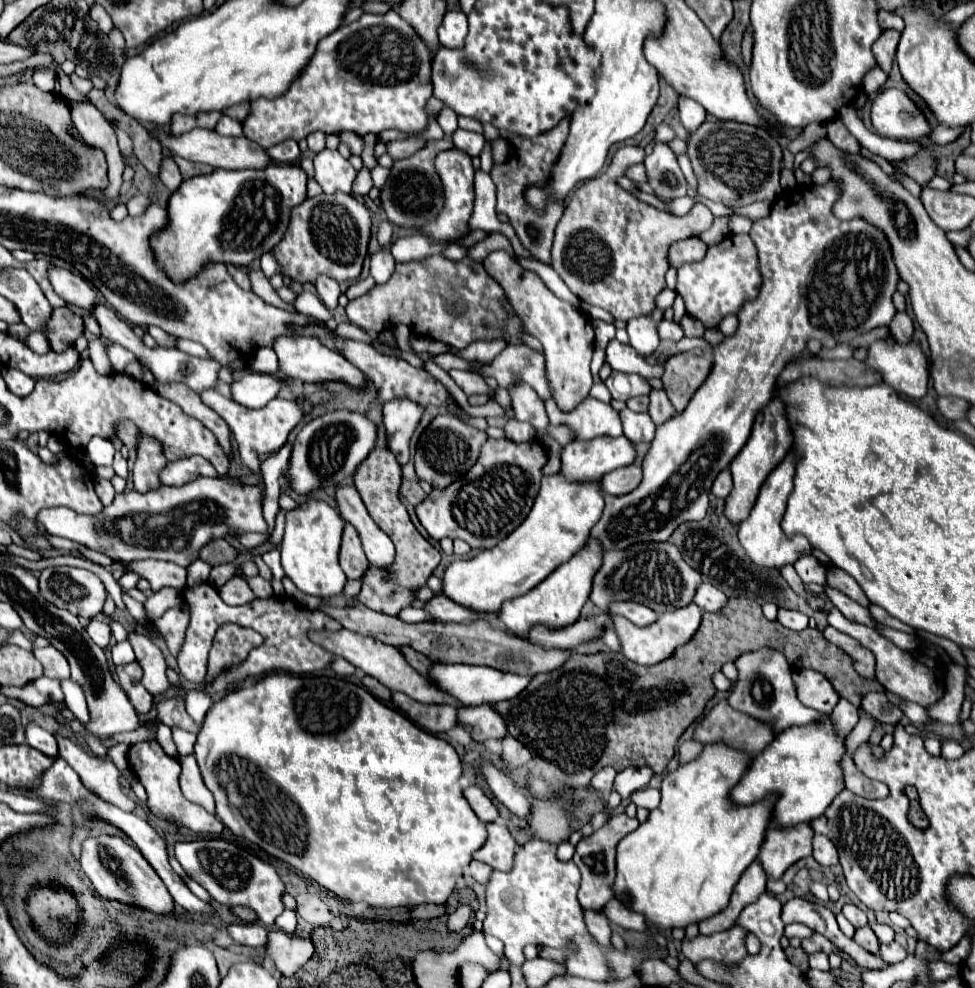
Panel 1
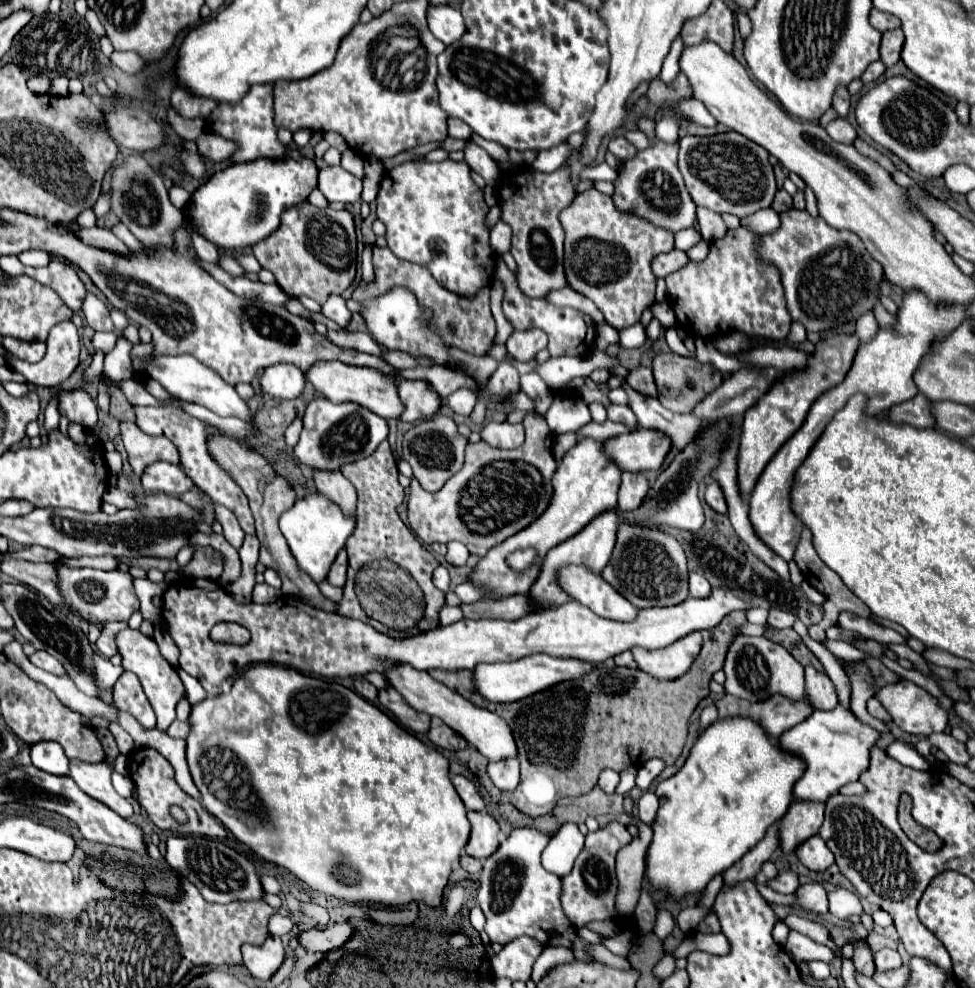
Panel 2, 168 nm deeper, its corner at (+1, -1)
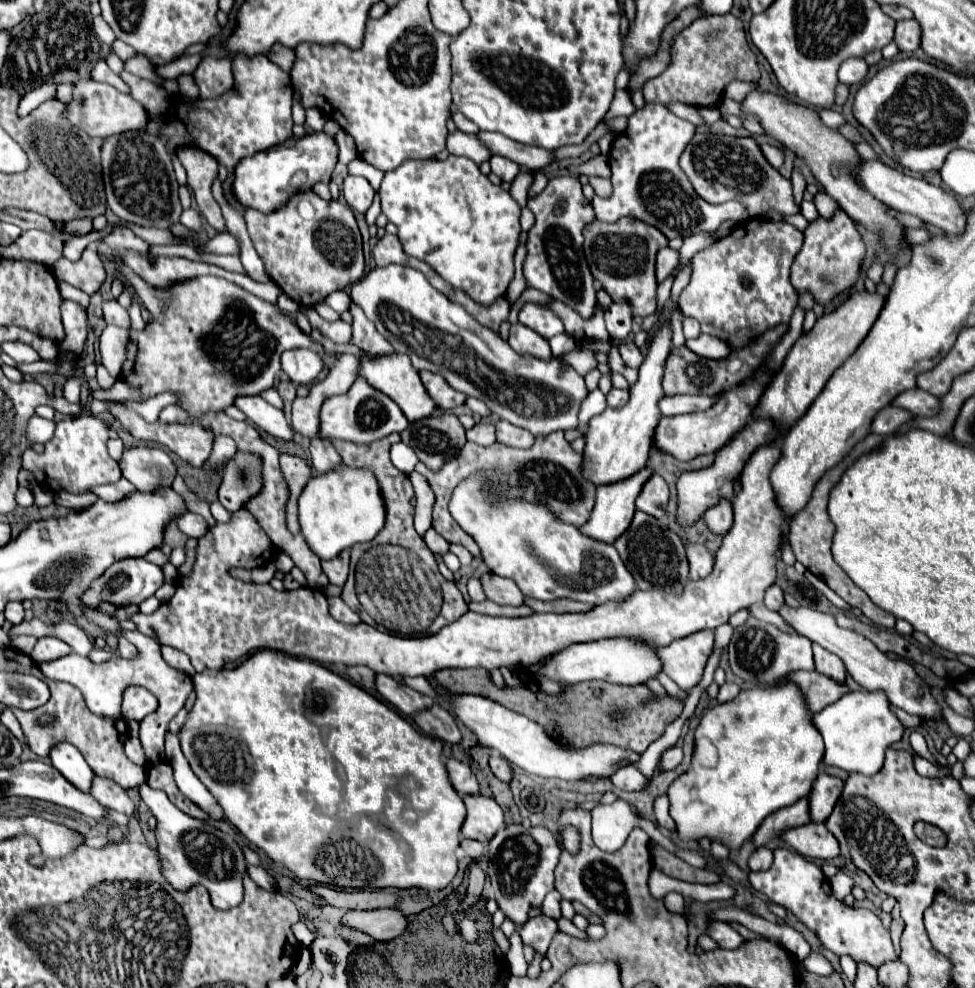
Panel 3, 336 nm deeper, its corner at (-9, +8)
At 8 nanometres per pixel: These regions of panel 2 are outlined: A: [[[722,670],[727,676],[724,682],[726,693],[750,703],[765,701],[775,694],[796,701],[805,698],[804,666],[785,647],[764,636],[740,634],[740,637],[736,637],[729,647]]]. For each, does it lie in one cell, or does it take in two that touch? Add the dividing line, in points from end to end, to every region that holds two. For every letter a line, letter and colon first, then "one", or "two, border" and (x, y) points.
A: one

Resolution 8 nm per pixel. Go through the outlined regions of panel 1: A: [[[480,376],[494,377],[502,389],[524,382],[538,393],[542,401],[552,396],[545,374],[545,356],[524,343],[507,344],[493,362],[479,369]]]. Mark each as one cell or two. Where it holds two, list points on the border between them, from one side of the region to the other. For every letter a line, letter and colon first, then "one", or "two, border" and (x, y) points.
A: one

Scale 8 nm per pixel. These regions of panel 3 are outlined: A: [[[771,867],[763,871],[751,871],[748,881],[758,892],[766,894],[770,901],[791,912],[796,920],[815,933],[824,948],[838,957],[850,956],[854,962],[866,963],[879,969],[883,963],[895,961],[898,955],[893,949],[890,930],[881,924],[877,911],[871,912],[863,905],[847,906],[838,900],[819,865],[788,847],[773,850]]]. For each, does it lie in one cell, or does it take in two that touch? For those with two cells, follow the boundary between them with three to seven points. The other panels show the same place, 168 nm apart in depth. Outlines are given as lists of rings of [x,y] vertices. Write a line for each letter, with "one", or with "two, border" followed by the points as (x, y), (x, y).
A: one

